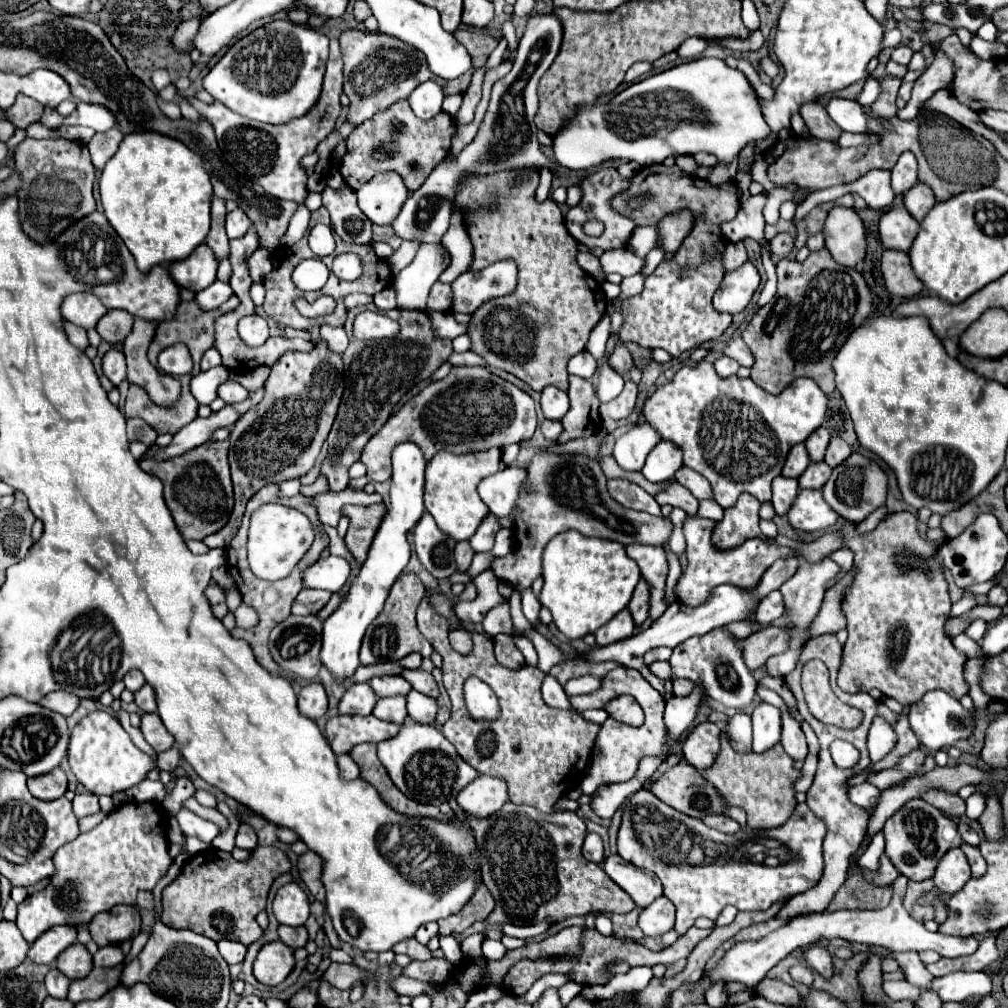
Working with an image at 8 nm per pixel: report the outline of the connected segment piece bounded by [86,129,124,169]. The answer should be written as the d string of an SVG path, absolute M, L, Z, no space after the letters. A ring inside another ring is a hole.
M110 129L106 133L96 133L90 143L86 145L90 155L92 155L92 163L94 167L102 169L106 165L106 161L116 153L120 141L122 141L122 131L120 129Z

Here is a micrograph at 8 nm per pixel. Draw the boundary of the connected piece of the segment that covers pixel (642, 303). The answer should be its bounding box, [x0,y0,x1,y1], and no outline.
[620,247,732,357]

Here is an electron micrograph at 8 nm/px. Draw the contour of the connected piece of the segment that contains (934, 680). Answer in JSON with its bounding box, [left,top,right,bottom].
[838,511,968,705]

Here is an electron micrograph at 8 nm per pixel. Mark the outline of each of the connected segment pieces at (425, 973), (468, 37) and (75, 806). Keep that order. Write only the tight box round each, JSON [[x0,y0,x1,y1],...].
[[402,957,452,983],[454,29,498,69],[72,795,100,817]]

